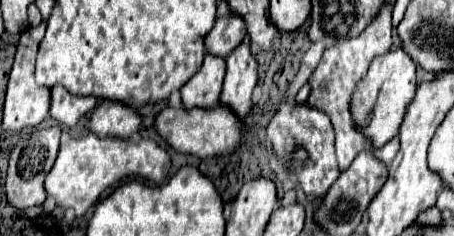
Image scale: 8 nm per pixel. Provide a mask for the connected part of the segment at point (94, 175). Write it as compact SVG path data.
M84 135L70 139L60 147L58 159L46 177L44 189L64 209L74 209L76 217L82 217L100 197L102 191L126 177L142 177L156 185L164 183L170 173L170 157L152 139L130 143L128 139L96 139L96 135Z

